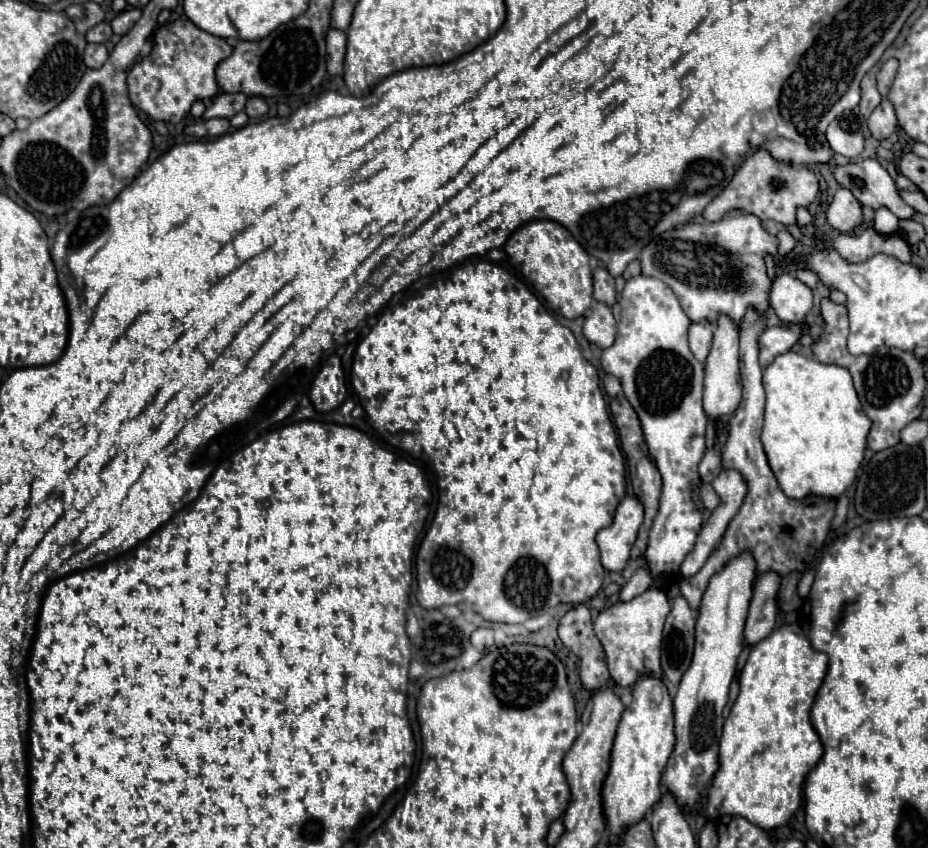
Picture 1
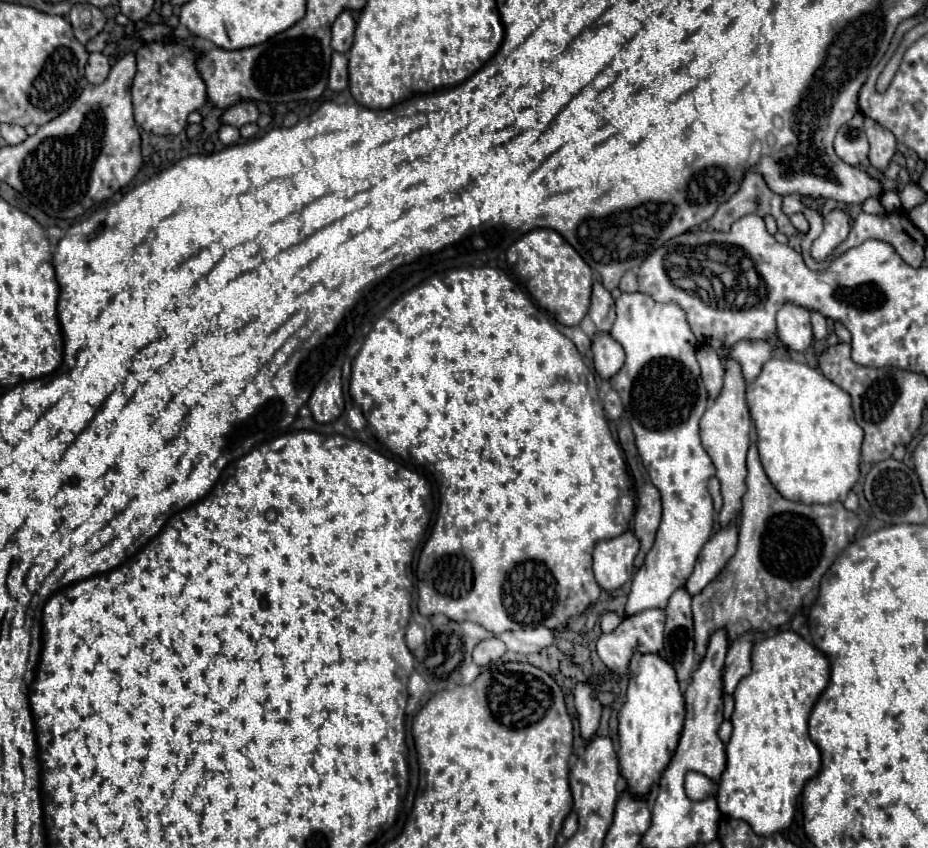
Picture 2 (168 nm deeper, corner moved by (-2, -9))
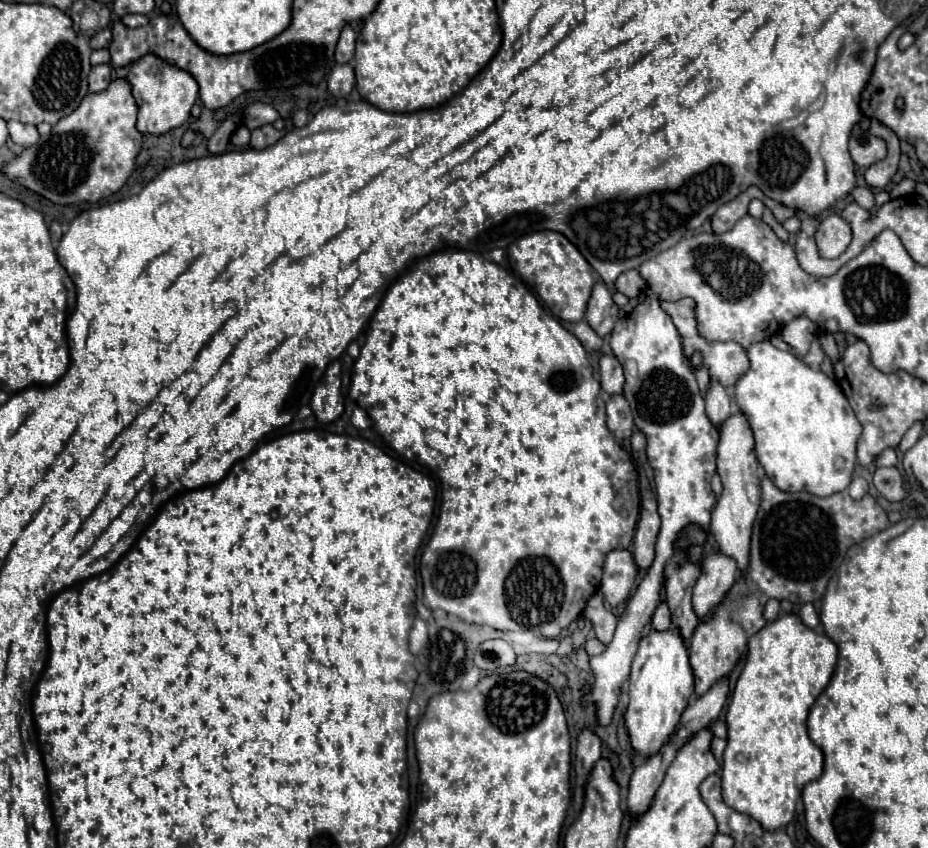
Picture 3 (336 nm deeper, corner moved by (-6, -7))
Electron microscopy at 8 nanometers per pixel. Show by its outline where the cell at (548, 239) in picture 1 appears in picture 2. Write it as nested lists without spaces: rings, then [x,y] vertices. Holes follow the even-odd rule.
[[[534,229],[520,237],[508,249],[508,263],[524,279],[524,287],[562,325],[578,325],[590,307],[592,269],[574,251],[574,247],[554,229]]]

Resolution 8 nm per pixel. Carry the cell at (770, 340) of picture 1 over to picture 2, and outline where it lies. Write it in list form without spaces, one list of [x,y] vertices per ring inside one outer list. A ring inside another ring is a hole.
[[[744,341],[744,343],[736,343],[734,347],[730,347],[726,355],[734,357],[742,365],[742,373],[746,379],[756,379],[764,363],[772,359],[774,347],[768,341]]]

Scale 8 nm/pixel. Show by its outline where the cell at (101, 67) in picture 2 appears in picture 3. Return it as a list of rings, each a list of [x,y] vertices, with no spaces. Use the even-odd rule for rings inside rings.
[[[96,65],[96,67],[92,67],[88,91],[90,91],[90,93],[104,91],[104,89],[108,87],[108,83],[110,83],[110,73],[112,73],[110,65]]]

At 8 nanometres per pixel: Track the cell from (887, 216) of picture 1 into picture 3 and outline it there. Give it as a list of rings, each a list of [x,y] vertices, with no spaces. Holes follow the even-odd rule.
[[[856,187],[856,189],[852,191],[852,197],[854,197],[854,201],[856,201],[860,207],[864,207],[864,209],[870,209],[870,207],[874,205],[874,195],[872,195],[872,191],[870,191],[868,187]]]

